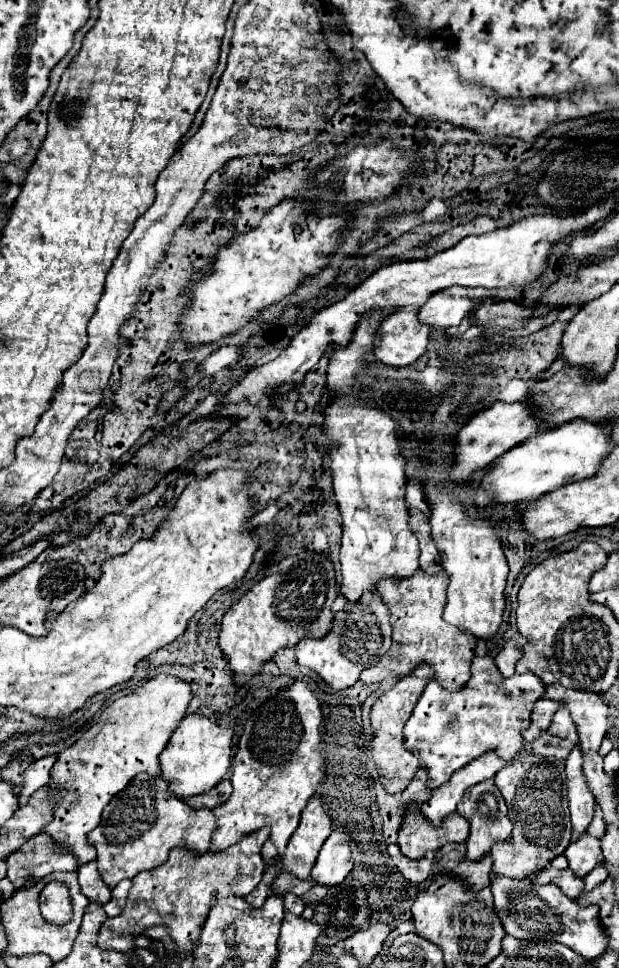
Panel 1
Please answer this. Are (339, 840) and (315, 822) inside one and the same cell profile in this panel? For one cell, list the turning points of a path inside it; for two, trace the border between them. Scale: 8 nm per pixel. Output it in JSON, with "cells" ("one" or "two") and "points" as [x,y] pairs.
{"cells":"two","points":[[311,879],[311,870],[315,866],[320,849],[335,828]]}

